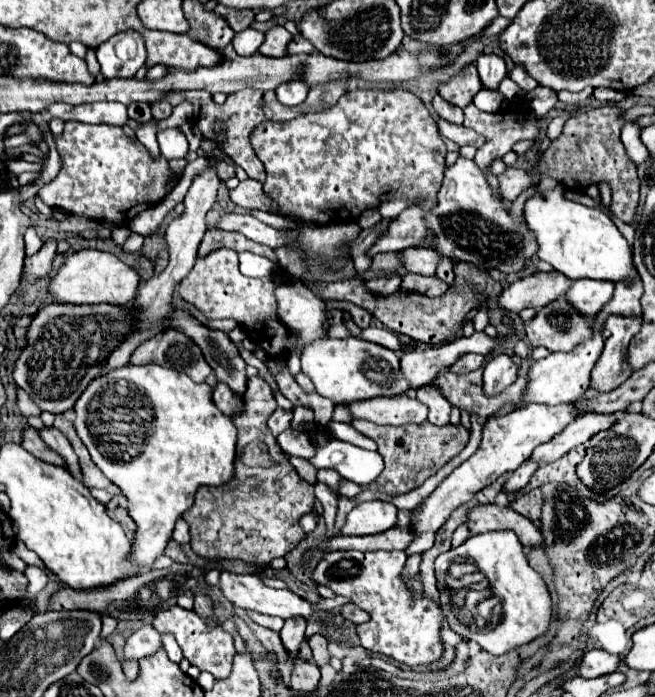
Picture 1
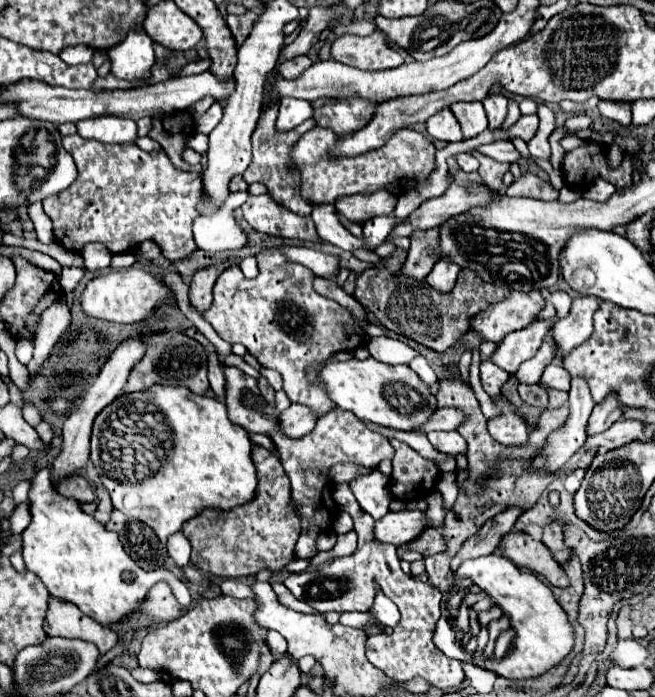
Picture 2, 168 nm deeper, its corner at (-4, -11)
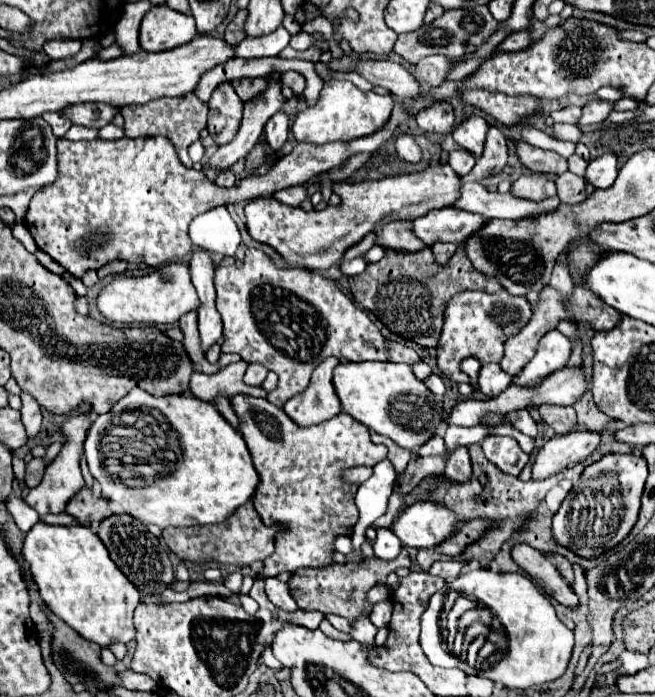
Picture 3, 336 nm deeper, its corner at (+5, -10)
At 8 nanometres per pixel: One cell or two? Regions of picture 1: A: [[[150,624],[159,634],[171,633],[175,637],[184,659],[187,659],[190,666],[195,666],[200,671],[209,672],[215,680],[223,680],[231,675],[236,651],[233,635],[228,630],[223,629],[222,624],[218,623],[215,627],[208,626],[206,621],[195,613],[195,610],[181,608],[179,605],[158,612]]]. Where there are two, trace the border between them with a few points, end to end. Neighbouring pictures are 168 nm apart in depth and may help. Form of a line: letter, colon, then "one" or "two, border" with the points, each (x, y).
A: one

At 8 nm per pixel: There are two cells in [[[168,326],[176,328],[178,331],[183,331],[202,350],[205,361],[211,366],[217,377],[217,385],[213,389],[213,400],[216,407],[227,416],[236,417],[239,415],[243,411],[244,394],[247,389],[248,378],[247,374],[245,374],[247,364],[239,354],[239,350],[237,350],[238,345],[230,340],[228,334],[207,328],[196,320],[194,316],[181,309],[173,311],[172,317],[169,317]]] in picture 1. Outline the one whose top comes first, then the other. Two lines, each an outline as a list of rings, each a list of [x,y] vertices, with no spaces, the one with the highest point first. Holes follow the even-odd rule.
[[[181,309],[173,311],[172,317],[169,317],[168,326],[176,328],[178,331],[183,331],[186,336],[192,338],[194,343],[202,350],[205,361],[211,366],[217,379],[227,383],[236,396],[244,399],[248,381],[247,374],[245,374],[247,364],[239,354],[239,350],[237,350],[238,345],[230,340],[228,334],[224,334],[223,331],[220,332],[207,328],[204,324],[196,320],[194,316],[189,315]]]
[[[219,379],[216,381],[217,385],[213,389],[213,400],[216,407],[227,416],[236,417],[243,411],[244,399],[241,399],[240,396],[236,396],[236,394],[233,393],[233,390],[231,390],[224,381],[219,381]]]

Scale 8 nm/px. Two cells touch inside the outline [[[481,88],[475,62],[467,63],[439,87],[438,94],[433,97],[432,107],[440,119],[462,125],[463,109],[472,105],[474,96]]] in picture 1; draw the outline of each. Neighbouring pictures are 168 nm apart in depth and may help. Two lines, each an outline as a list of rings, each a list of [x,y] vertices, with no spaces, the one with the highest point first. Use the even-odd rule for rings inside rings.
[[[470,62],[454,73],[446,83],[443,83],[439,87],[438,93],[448,104],[465,109],[472,105],[474,96],[481,88],[475,62]]]
[[[439,93],[433,97],[432,101],[432,107],[440,119],[450,122],[451,124],[462,125],[464,119],[463,109],[453,106],[453,104],[448,104],[446,100],[443,100],[441,96],[439,96]]]

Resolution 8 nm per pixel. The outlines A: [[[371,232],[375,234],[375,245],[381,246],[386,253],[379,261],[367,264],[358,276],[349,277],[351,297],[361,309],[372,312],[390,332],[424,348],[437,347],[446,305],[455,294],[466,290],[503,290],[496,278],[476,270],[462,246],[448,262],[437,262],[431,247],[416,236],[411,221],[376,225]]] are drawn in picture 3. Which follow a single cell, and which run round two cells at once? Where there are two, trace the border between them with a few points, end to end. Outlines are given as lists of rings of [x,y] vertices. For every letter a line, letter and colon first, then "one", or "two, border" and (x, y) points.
A: two, border (426, 247), (409, 253), (397, 252), (395, 250), (388, 250), (386, 252)

